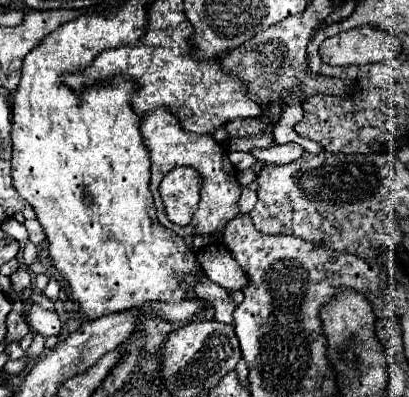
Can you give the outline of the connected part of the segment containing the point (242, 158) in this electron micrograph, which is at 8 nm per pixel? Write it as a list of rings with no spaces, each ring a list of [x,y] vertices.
[[[233,153],[231,163],[233,163],[233,165],[235,165],[239,171],[243,171],[243,169],[253,167],[253,165],[257,163],[257,159],[255,159],[251,153]]]

